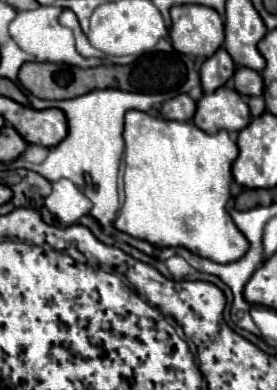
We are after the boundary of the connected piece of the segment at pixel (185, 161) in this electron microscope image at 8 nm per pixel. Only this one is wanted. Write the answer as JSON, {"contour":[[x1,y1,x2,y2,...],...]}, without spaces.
{"contour":[[128,111,124,125,124,193,126,201,120,209,114,227,144,239,156,247,186,247,194,255,206,257,214,263,238,261,248,245,246,237,238,231,232,217,226,211,232,183,232,163,238,157,238,147,226,131,208,135,192,121,168,121,162,117,150,117,142,111]]}

